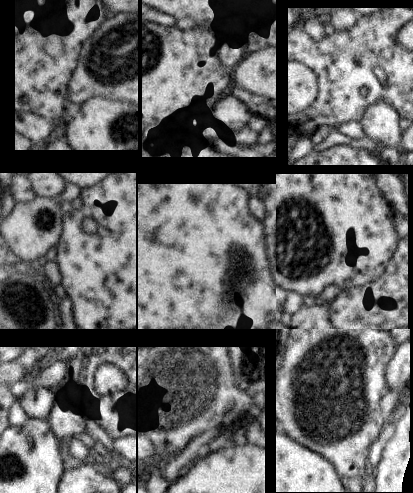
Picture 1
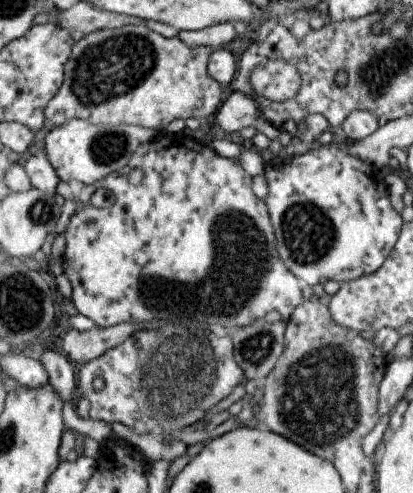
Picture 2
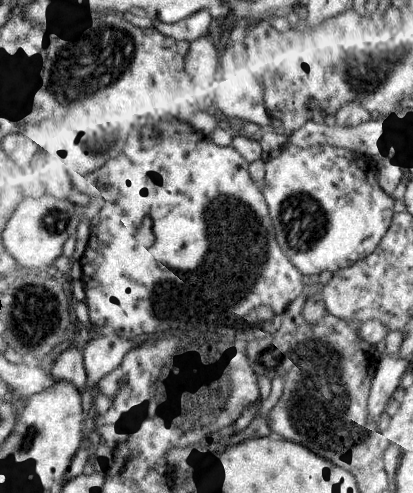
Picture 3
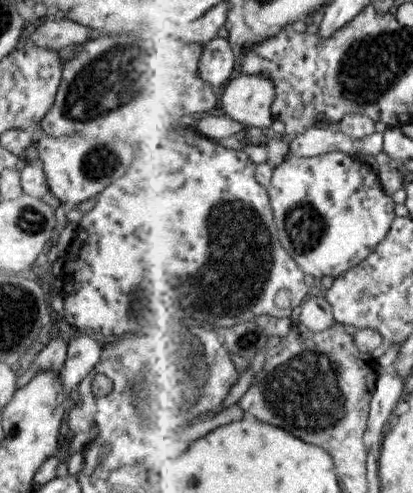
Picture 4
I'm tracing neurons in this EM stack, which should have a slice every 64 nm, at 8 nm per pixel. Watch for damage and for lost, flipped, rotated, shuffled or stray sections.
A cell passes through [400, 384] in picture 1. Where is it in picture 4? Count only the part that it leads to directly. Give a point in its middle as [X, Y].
[387, 392]

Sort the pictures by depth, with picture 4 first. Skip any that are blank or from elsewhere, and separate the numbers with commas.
4, 3, 2, 1

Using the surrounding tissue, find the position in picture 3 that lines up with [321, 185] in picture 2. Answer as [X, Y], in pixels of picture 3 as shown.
[317, 173]

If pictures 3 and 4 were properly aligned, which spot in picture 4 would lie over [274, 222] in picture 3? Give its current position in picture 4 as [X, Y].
[278, 226]

